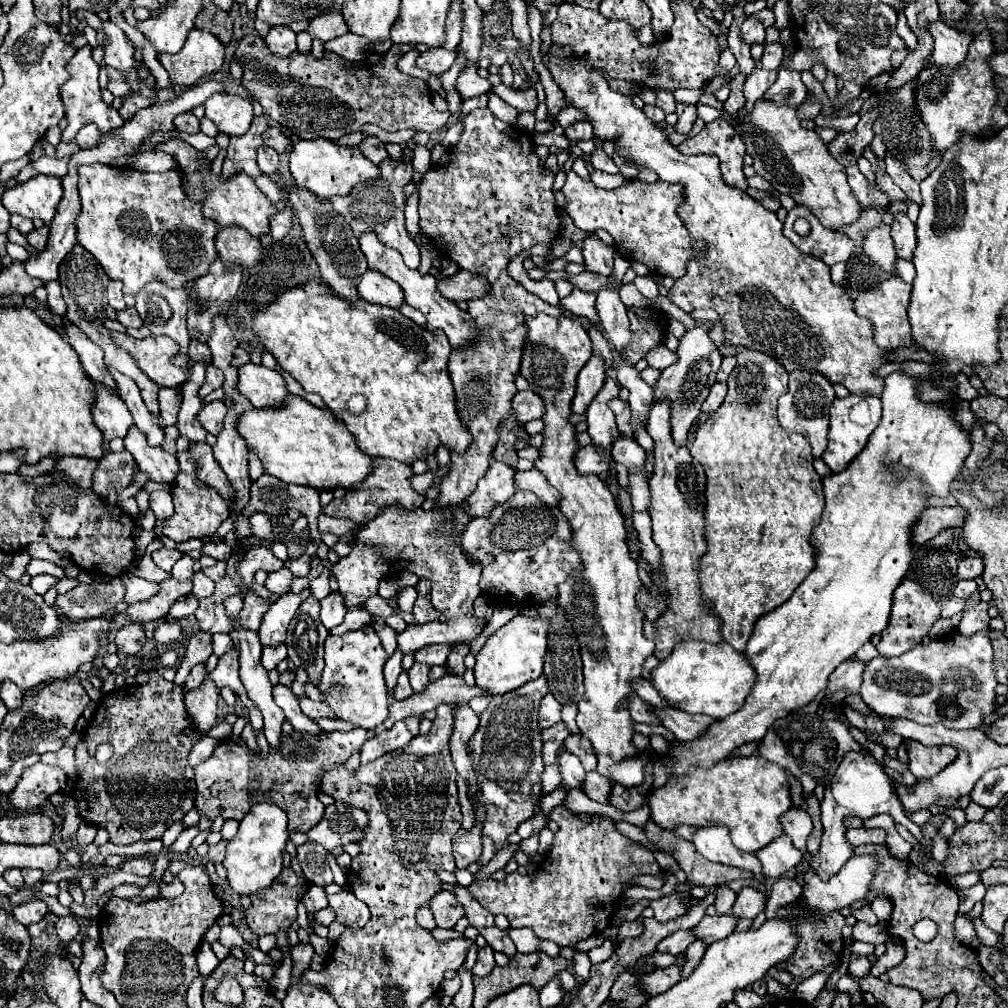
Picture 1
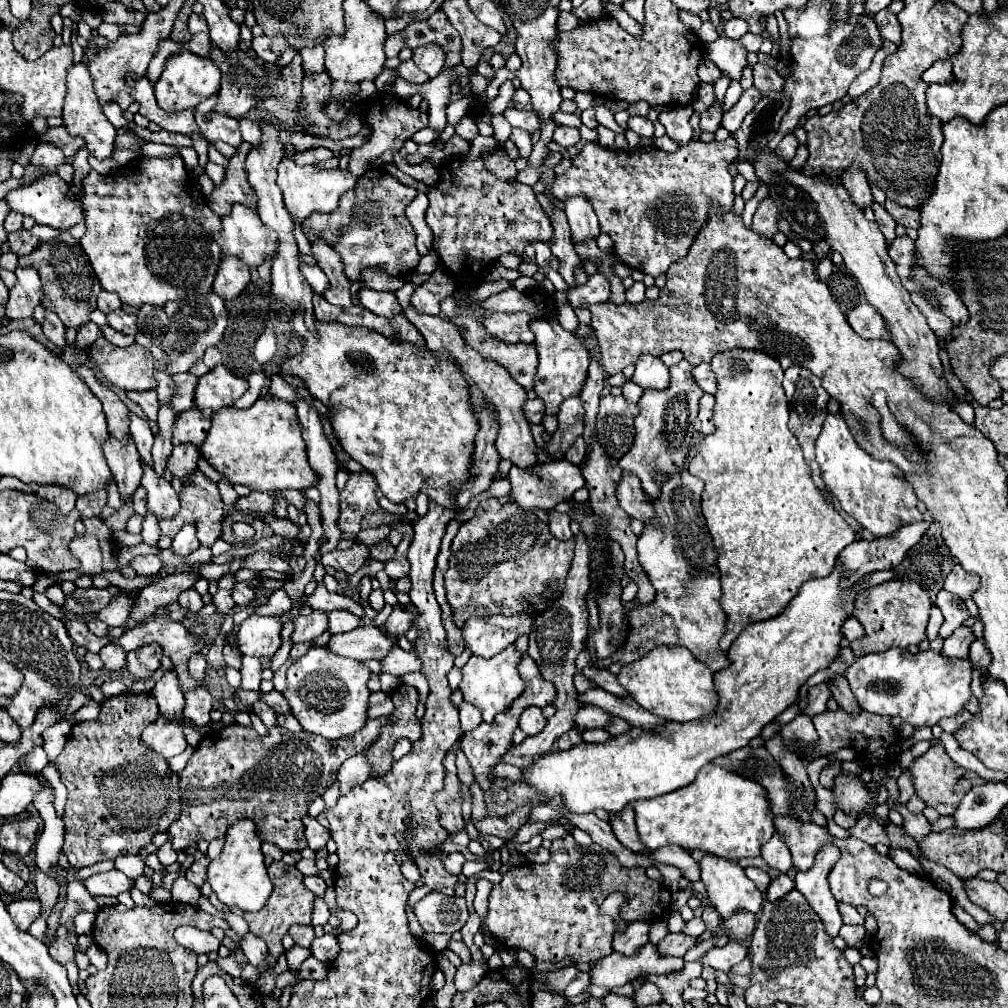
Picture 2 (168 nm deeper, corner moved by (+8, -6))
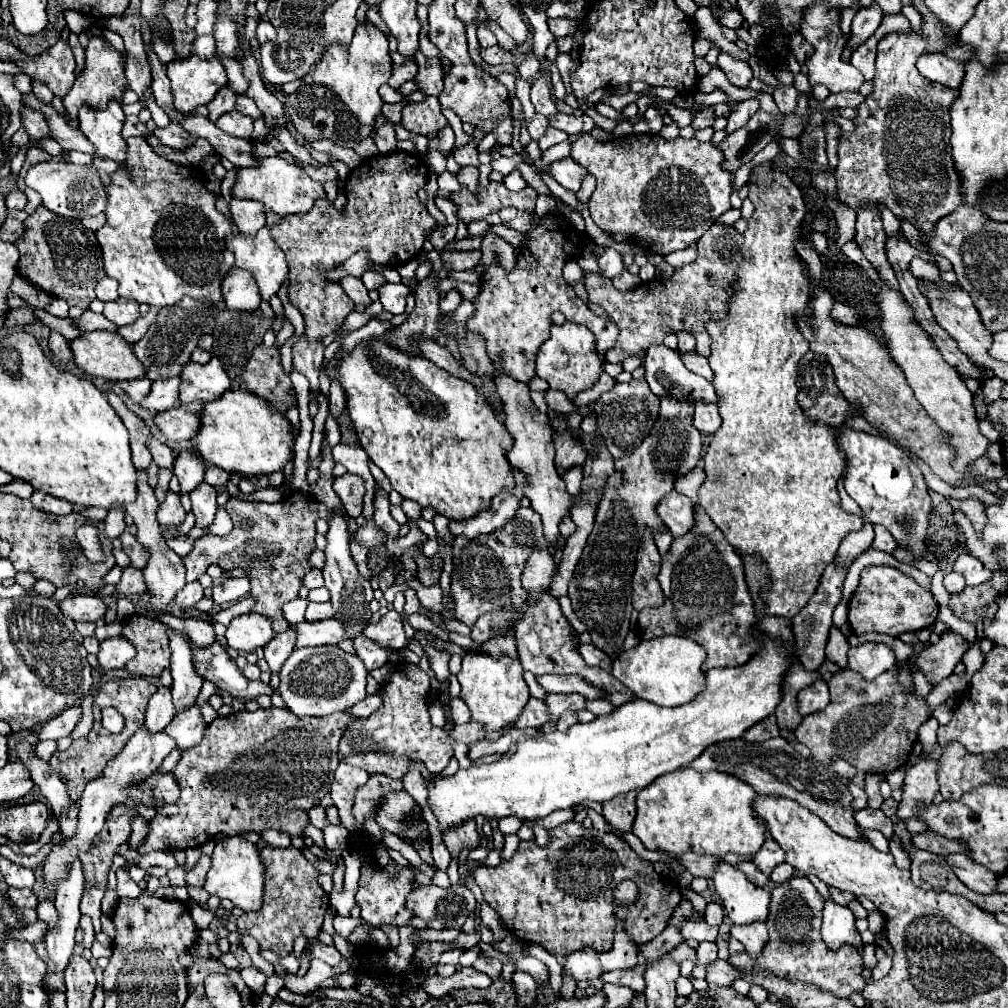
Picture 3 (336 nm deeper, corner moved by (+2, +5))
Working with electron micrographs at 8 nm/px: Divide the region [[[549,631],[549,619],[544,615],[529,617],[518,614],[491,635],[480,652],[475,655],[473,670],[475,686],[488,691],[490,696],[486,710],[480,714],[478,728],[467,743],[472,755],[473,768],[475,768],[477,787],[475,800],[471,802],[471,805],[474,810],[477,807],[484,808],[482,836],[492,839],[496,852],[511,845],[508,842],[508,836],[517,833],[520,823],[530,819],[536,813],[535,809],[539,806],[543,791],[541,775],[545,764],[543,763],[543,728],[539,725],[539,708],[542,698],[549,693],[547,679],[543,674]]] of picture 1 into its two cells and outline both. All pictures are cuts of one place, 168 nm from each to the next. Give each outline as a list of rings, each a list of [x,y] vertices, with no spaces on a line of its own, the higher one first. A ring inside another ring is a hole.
[[[516,615],[491,635],[480,652],[476,653],[473,670],[475,686],[488,691],[490,695],[502,695],[540,678],[543,675],[544,657],[548,650],[549,631],[549,619],[544,615]]]
[[[543,674],[507,694],[490,695],[486,710],[480,714],[478,728],[467,743],[477,787],[471,805],[474,810],[484,808],[482,836],[492,839],[496,852],[511,845],[508,836],[517,833],[520,823],[530,819],[539,806],[543,791],[541,775],[545,768],[539,708],[548,693],[547,679]]]

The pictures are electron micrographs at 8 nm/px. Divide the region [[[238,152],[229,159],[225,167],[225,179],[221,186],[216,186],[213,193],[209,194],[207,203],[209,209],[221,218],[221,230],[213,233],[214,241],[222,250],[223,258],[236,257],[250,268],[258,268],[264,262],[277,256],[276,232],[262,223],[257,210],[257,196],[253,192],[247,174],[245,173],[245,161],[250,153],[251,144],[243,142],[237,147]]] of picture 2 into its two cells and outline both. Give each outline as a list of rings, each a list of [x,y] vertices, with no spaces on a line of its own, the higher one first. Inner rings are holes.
[[[243,142],[237,147],[238,152],[229,159],[225,167],[225,179],[221,186],[216,186],[213,193],[209,194],[207,203],[209,209],[222,218],[230,214],[235,204],[248,206],[255,213],[257,210],[257,196],[253,192],[247,174],[245,173],[245,161],[250,153],[251,144]]]
[[[235,204],[232,206],[230,214],[221,218],[221,230],[213,233],[214,241],[222,250],[223,258],[236,257],[250,268],[258,268],[264,262],[277,256],[277,236],[276,232],[262,223],[258,213],[249,209],[248,206]]]

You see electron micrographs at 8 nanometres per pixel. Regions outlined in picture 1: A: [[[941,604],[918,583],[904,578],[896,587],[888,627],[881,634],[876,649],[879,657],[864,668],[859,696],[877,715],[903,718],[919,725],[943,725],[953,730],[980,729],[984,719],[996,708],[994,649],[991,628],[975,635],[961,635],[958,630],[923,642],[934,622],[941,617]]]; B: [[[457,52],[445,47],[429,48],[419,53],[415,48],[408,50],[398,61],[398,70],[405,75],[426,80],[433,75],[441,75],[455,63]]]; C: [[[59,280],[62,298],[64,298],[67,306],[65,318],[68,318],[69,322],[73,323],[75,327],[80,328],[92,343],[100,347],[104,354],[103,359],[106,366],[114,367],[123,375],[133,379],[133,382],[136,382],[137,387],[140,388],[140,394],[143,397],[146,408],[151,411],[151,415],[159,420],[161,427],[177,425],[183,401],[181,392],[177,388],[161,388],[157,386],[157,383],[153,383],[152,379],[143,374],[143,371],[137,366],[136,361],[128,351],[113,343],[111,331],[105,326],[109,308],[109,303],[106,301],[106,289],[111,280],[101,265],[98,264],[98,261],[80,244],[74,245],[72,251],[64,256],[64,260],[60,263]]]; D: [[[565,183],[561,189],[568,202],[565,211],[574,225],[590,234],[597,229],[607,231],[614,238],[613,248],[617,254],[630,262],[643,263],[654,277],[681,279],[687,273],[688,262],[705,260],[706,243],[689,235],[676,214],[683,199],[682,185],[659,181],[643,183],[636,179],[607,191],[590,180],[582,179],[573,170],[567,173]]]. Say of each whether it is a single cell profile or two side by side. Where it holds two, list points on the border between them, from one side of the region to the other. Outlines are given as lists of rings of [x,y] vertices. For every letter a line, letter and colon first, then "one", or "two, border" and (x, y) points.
A: two, border (922, 642), (899, 655), (880, 656)
B: two, border (419, 53), (415, 63), (421, 69), (427, 70), (431, 74)
C: two, border (160, 387), (156, 395), (159, 407), (158, 418)
D: one

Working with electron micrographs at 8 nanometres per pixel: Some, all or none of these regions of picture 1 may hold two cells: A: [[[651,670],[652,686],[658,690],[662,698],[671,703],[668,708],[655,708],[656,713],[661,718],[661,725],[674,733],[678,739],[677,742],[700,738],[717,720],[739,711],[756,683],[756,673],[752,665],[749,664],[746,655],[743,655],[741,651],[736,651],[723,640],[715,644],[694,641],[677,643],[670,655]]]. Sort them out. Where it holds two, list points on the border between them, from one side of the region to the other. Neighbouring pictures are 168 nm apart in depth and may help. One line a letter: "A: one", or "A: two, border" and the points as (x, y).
A: two, border (671, 706), (673, 705), (689, 713), (706, 714), (716, 720)

